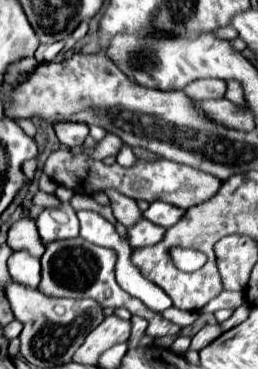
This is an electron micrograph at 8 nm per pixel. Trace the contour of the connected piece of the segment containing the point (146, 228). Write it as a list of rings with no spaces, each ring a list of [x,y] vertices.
[[[142,217],[142,221],[138,225],[134,225],[134,229],[128,229],[128,241],[130,241],[132,249],[154,245],[154,227],[158,227],[158,225],[154,225]]]

